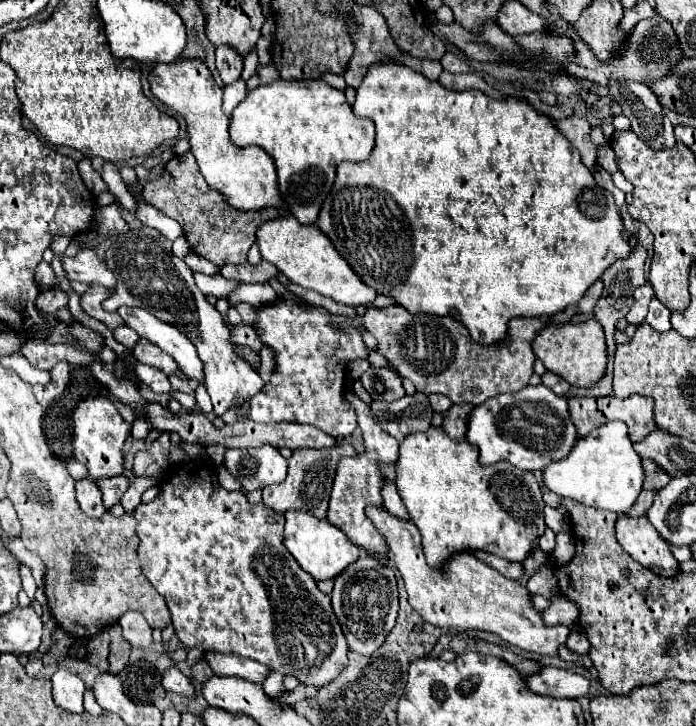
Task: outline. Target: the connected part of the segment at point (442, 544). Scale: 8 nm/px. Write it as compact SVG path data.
M429 427L425 433L407 435L407 439L403 439L403 443L399 445L395 473L397 491L403 499L403 505L407 507L411 521L417 525L421 533L427 563L435 569L443 561L451 559L457 551L465 549L483 549L509 561L523 561L545 531L545 503L541 497L539 483L533 479L533 473L519 471L517 467L511 467L511 463L503 461L483 467L477 461L477 447L471 447L467 439L451 439L447 433L443 433L443 427Z

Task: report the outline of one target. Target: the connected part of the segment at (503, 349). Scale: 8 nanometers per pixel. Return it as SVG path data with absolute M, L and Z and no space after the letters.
M405 307L365 309L363 325L375 335L379 353L409 379L417 391L443 393L453 403L479 405L499 393L517 393L529 385L537 361L531 341L541 331L543 321L537 317L513 317L507 337L495 345L479 345L471 339L467 327L451 315L411 315Z

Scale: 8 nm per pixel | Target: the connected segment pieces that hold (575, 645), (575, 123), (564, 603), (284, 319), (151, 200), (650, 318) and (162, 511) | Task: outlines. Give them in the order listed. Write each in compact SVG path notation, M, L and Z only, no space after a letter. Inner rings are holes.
M575 626L573 630L571 629L566 645L572 651L577 651L580 655L587 655L590 649L590 643L585 633L577 626Z
M569 117L555 121L555 125L581 151L581 161L593 169L597 165L597 145L591 141L591 123L585 117Z
M557 595L551 599L551 605L541 615L543 615L543 623L547 623L547 627L555 627L555 625L573 627L577 623L579 609L575 603L571 603L563 595Z
M277 297L271 305L265 305L259 309L259 321L255 323L255 331L259 339L275 351L275 371L271 375L271 381L263 385L263 391L259 391L251 399L251 419L255 423L309 423L319 427L321 431L333 435L333 437L347 437L355 431L357 419L351 405L343 399L343 381L345 381L345 365L351 359L367 359L367 347L357 333L357 327L361 327L361 319L345 319L339 315L331 315L323 307L311 307L301 309L297 303ZM331 323L337 323L339 327L347 329L345 333L337 333L331 329Z
M191 153L175 155L163 169L161 177L157 181L149 181L143 185L143 197L149 205L163 211L167 217L175 219L183 227L183 235L187 237L191 249L215 263L215 265L241 265L247 261L247 251L255 243L255 231L261 223L277 219L279 211L269 207L261 211L235 211L231 209L223 195L215 189L209 189L199 165L195 163L195 157Z
M655 297L655 299L651 299L651 303L649 303L649 313L647 313L647 319L645 319L645 321L647 321L653 329L657 329L659 333L663 333L663 331L669 331L669 329L671 329L669 315L671 315L671 311Z
M195 463L195 469L197 469L197 473L193 477L167 477L167 479L163 479L159 483L159 495L151 503L147 503L147 505L141 503L133 511L133 517L137 519L137 537L139 537L137 559L141 561L141 571L151 581L151 585L157 589L157 593L165 599L165 603L171 611L171 617L173 617L175 635L191 649L195 647L201 651L219 651L225 655L247 657L247 659L253 659L253 661L267 665L269 669L273 669L281 675L293 675L299 679L299 683L315 685L315 687L327 685L347 667L349 647L347 647L345 635L341 631L341 625L333 613L331 597L319 591L317 583L299 567L299 563L295 563L295 559L287 551L287 547L283 547L283 523L285 523L283 513L275 513L275 511L267 509L263 503L251 505L243 491L225 491L219 485L217 475L215 475L211 465L205 463L205 467L203 467L203 465Z

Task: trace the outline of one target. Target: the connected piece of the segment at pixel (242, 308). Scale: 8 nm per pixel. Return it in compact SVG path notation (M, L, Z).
M239 303L234 308L241 315L244 323L252 325L258 318L257 309L247 303Z

